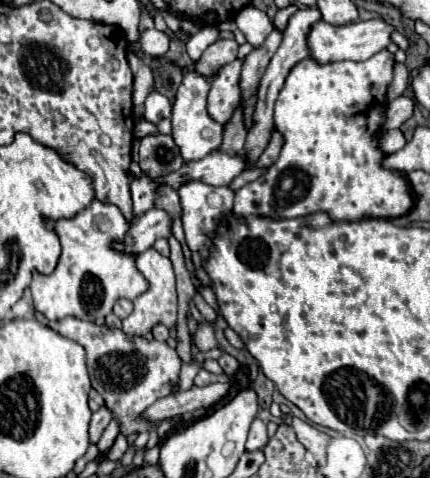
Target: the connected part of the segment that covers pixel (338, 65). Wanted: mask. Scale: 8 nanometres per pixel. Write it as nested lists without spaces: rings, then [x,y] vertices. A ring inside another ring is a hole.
[[[380,50],[364,62],[346,60],[320,66],[312,58],[300,60],[290,70],[274,108],[276,128],[286,138],[280,158],[262,178],[242,186],[236,192],[234,214],[244,216],[244,220],[248,220],[248,216],[290,220],[304,218],[314,212],[326,212],[330,220],[344,222],[362,218],[398,218],[410,212],[414,206],[412,190],[402,174],[382,168],[380,162],[386,154],[382,154],[376,144],[378,130],[384,124],[386,88],[392,82],[392,66],[394,56],[388,50]]]

